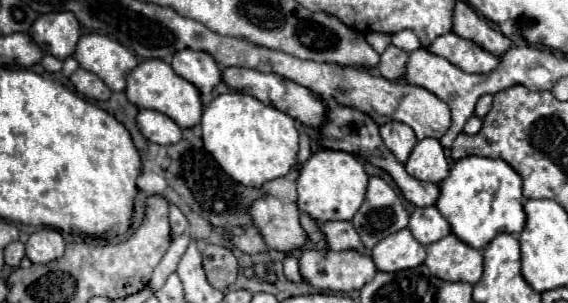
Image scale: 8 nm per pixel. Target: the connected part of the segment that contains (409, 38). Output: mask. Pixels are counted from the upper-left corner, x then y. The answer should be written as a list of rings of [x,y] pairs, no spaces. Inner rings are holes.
[[[401,30],[401,32],[397,32],[397,34],[393,36],[393,44],[395,44],[397,48],[405,50],[405,52],[411,52],[411,50],[421,48],[419,38],[417,38],[411,30]]]

